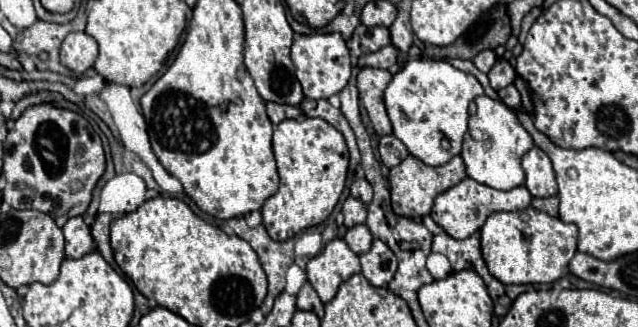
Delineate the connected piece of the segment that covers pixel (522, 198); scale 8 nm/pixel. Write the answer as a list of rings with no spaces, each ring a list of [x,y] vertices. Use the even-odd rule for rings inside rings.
[[[465,177],[463,181],[459,181],[457,185],[453,185],[451,189],[447,189],[445,193],[441,193],[435,199],[431,217],[451,237],[455,237],[455,239],[467,239],[467,237],[471,237],[473,233],[477,233],[483,227],[485,219],[491,213],[497,213],[497,211],[523,211],[523,209],[527,209],[531,205],[531,199],[533,197],[531,197],[531,193],[527,191],[525,185],[519,185],[519,187],[509,189],[509,191],[497,191],[493,187],[477,183],[475,179]]]

